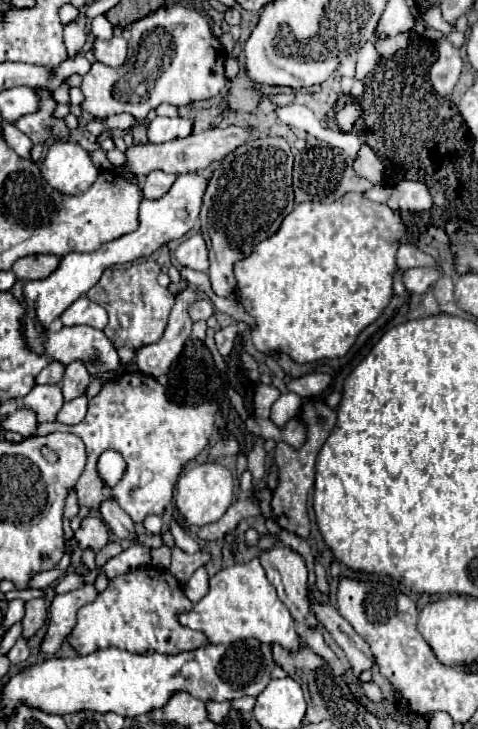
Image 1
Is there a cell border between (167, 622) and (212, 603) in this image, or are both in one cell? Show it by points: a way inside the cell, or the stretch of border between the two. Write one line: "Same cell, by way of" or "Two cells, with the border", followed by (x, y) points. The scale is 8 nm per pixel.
Two cells, with the border (194, 603), (193, 609), (190, 609), (190, 612), (178, 613), (179, 622), (186, 627), (204, 632), (206, 639), (209, 639), (210, 643)

